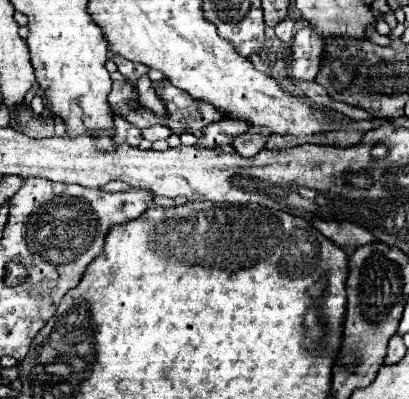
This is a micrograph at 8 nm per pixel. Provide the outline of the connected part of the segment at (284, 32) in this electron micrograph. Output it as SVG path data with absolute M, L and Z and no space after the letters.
M286 18L286 20L282 20L274 30L276 30L276 36L280 38L280 40L284 40L284 42L290 42L292 40L292 32L294 32L294 28L296 26L300 26L300 20L292 20L292 18Z

